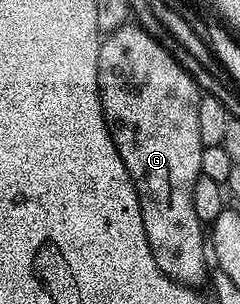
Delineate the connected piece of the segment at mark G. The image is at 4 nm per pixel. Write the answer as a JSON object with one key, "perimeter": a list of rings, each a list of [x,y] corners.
{"perimeter":[[[130,24],[104,35],[99,48],[99,72],[97,83],[101,89],[101,107],[109,135],[127,168],[137,189],[141,205],[143,228],[147,232],[147,244],[155,264],[161,273],[171,276],[184,286],[200,287],[206,281],[207,238],[201,235],[203,224],[195,216],[193,184],[201,174],[201,137],[197,123],[199,92],[197,82],[144,30]]]}

